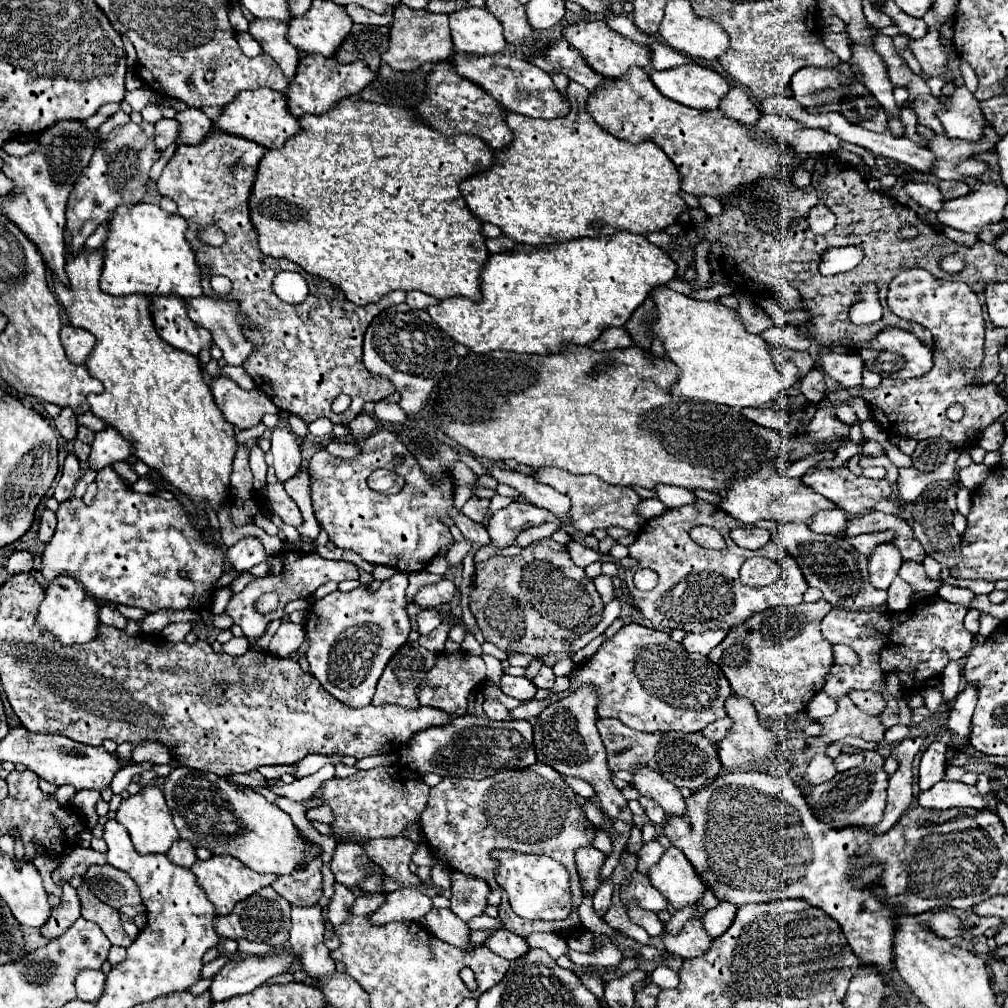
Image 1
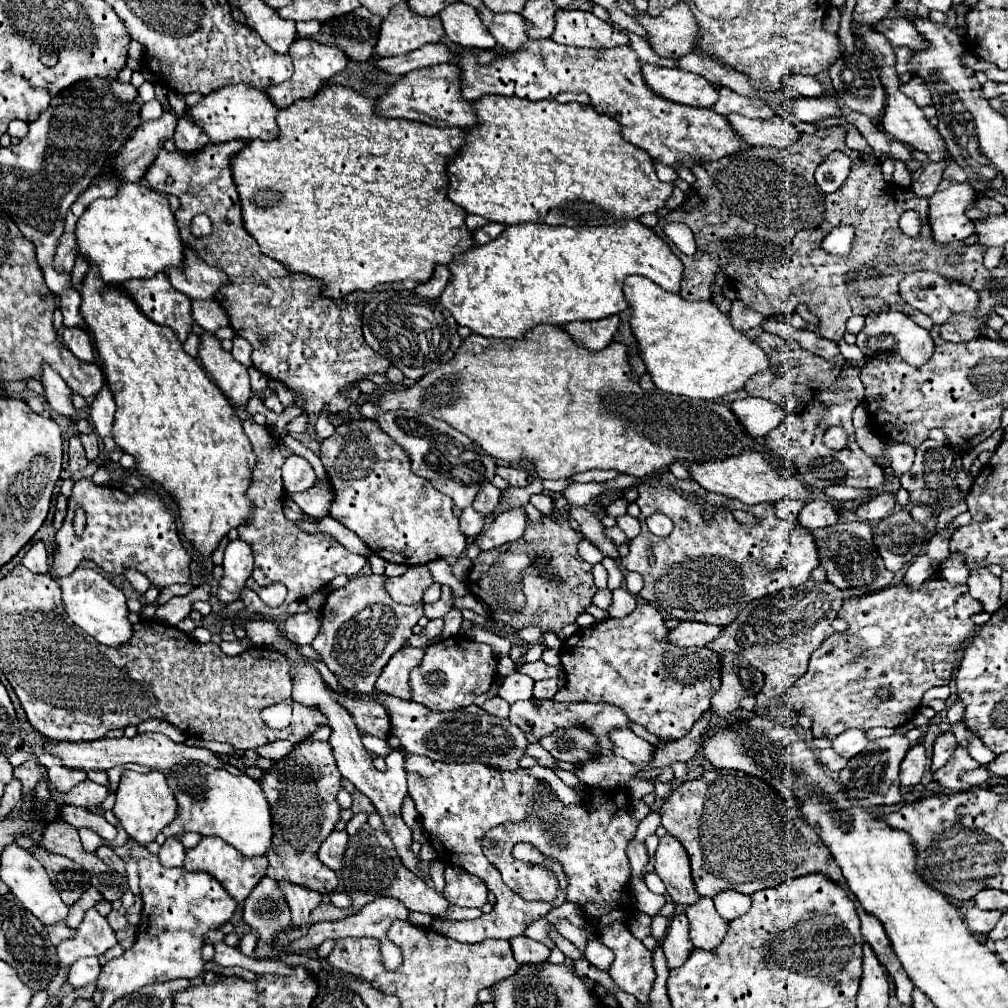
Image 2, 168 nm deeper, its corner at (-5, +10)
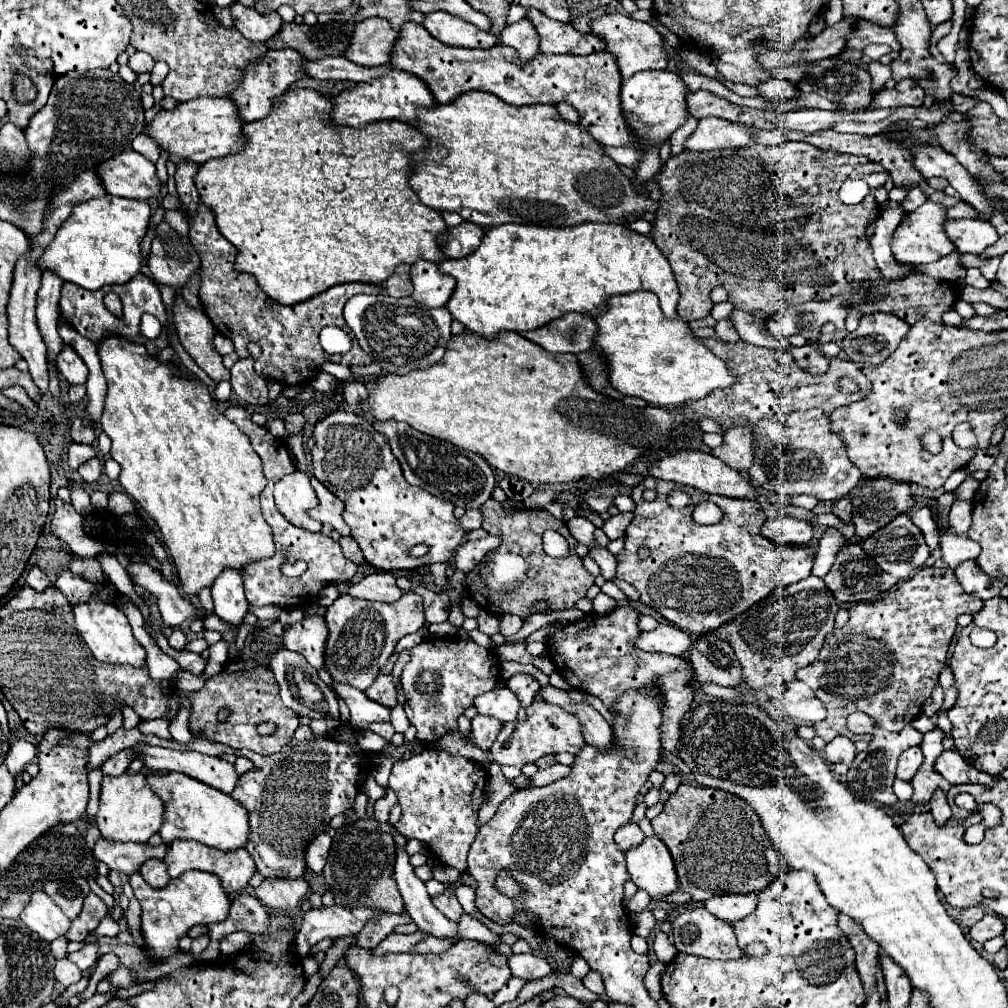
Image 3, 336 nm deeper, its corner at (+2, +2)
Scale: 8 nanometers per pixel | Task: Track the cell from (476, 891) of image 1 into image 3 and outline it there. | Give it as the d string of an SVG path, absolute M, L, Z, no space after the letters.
M446 890L446 892L438 894L438 896L434 896L432 902L434 902L434 906L436 906L448 920L452 920L452 922L456 922L456 920L464 914L464 910L462 910L458 898L456 898L454 892L450 892L450 890Z

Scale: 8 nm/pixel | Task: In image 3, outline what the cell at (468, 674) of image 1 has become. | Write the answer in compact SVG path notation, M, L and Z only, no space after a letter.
M428 638L412 648L412 658L400 676L406 696L404 712L410 724L418 730L416 738L440 738L458 728L458 716L472 706L474 698L492 690L500 678L500 662L488 650L472 640L460 638Z

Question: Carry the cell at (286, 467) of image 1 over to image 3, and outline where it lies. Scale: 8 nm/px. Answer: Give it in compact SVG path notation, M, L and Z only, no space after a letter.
M298 470L284 476L280 482L274 484L274 500L278 510L294 524L312 532L320 532L322 524L308 518L306 510L314 508L318 504L318 498L314 494L314 488L310 486L310 480L306 474L300 474Z

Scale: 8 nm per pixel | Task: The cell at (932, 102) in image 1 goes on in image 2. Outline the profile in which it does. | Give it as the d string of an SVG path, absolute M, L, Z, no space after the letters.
M913 76L907 84L901 84L901 90L903 90L903 94L907 94L921 108L931 104L931 92L919 76Z

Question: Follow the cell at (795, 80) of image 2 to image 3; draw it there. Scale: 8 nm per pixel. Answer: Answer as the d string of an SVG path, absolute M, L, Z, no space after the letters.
M772 78L768 82L762 82L758 86L758 92L764 98L782 98L782 100L790 100L790 98L798 96L796 84L786 82L786 80L776 80L776 78Z

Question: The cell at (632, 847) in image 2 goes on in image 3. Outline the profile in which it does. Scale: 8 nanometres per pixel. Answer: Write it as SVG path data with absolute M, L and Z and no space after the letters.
M628 824L628 826L622 826L622 828L616 832L614 840L616 840L616 844L618 844L618 848L620 848L622 852L628 852L630 848L642 844L644 834L642 834L642 830L638 828L638 824Z

